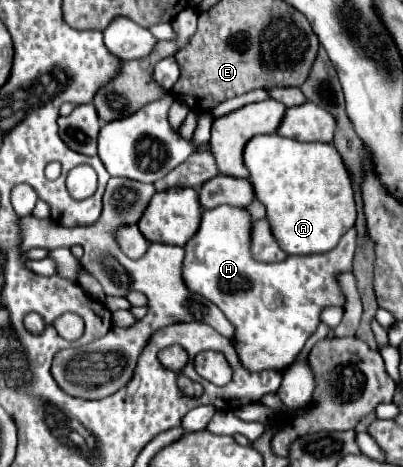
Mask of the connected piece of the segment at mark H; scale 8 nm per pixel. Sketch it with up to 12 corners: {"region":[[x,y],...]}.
{"region":[[202,211],[184,281],[236,327],[252,371],[284,369],[352,271],[322,255],[258,263],[250,215]]}

